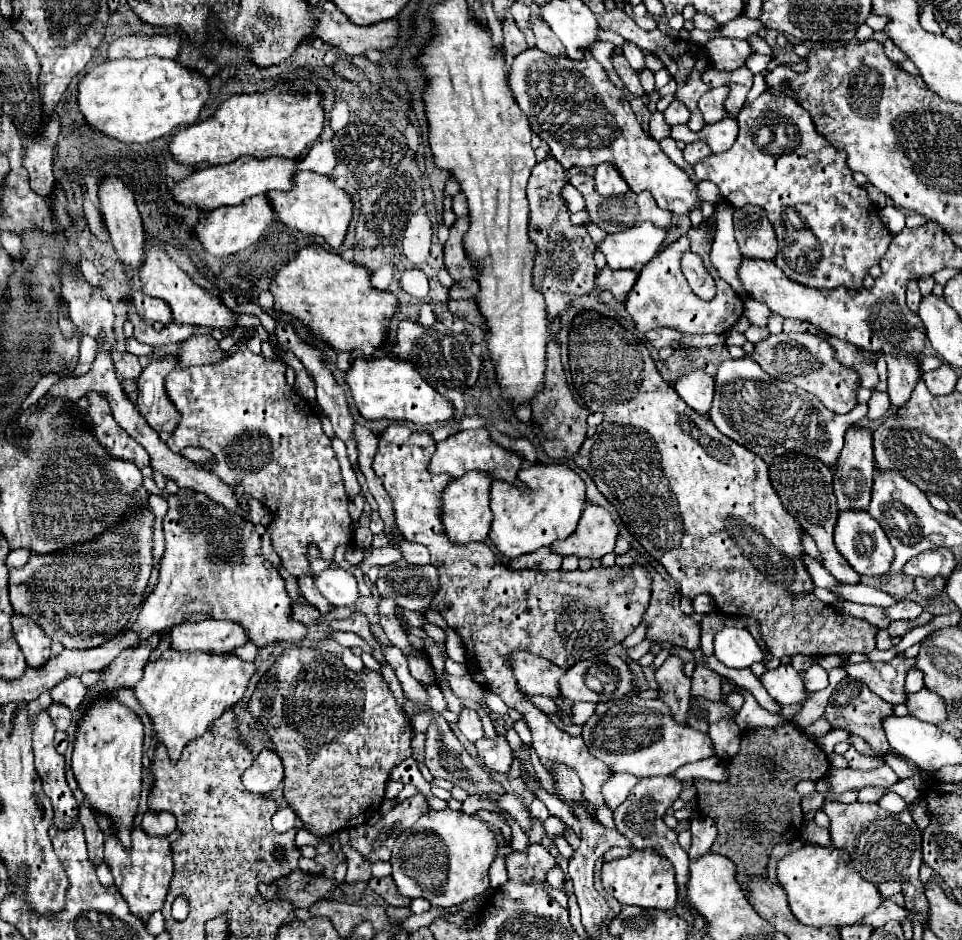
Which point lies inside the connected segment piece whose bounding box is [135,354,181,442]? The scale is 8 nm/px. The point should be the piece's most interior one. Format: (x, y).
(152, 400)

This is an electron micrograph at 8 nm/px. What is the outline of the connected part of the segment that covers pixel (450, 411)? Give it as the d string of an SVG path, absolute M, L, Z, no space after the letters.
M395 356L385 358L355 358L353 366L347 372L347 384L351 388L353 400L367 420L389 418L397 422L413 422L413 424L435 424L449 422L455 416L453 404L441 396L423 376L415 370L411 362L405 362Z

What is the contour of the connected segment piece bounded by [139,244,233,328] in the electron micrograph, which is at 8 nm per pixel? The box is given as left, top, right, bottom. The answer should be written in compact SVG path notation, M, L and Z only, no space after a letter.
M145 244L145 262L139 268L139 278L143 282L143 292L147 296L155 296L155 298L163 298L169 302L173 316L179 324L187 322L187 324L205 324L205 326L213 326L213 328L233 328L233 312L223 306L219 302L219 298L203 292L197 284L191 282L191 278L157 246L153 244Z

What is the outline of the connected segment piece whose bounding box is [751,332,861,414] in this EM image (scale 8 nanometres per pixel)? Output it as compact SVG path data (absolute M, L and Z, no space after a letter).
M811 332L799 334L777 334L757 342L751 358L773 378L789 380L795 386L815 394L831 412L847 414L857 406L857 388L861 386L859 372L853 366L845 366L837 360L835 348Z

